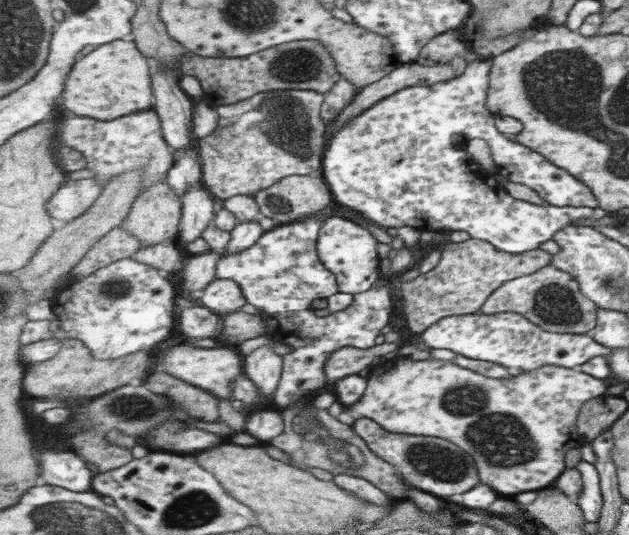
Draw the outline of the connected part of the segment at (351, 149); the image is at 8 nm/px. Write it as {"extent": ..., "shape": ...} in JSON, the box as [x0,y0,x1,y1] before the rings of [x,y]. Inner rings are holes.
{"extent":[323,58,598,254],"shape":[[[482,58],[478,59],[477,61],[469,62],[469,65],[467,66],[466,70],[463,72],[462,75],[459,75],[458,77],[455,77],[453,80],[450,80],[449,82],[438,82],[437,84],[431,84],[431,85],[413,85],[412,87],[407,87],[399,90],[399,92],[396,92],[395,94],[392,94],[391,96],[388,96],[387,98],[383,98],[383,100],[380,100],[377,104],[373,105],[373,108],[369,108],[367,112],[363,112],[359,118],[355,118],[355,120],[351,120],[343,130],[339,130],[337,134],[333,134],[333,138],[329,138],[327,146],[327,154],[326,157],[323,159],[323,177],[326,179],[326,183],[331,186],[331,190],[333,190],[333,194],[335,194],[335,198],[341,202],[341,204],[345,204],[345,206],[349,206],[349,208],[355,208],[355,210],[359,210],[363,216],[367,217],[373,222],[376,222],[381,227],[389,227],[389,228],[403,228],[403,226],[412,226],[417,230],[429,230],[434,232],[439,232],[442,230],[464,230],[467,232],[471,237],[487,241],[488,243],[491,243],[491,246],[494,246],[498,248],[499,250],[509,253],[509,254],[521,254],[525,253],[527,250],[533,250],[539,246],[542,242],[545,241],[551,241],[552,237],[555,233],[558,232],[559,229],[565,228],[571,220],[581,220],[581,218],[591,218],[591,214],[593,214],[593,208],[597,207],[598,204],[595,202],[595,198],[593,198],[593,194],[589,192],[589,188],[585,188],[583,184],[581,184],[581,181],[579,179],[573,178],[568,172],[565,172],[562,168],[559,168],[558,166],[555,166],[554,164],[551,164],[546,158],[543,158],[541,154],[538,152],[535,152],[534,150],[528,149],[526,146],[523,146],[522,144],[516,144],[516,141],[512,139],[512,137],[505,136],[502,132],[499,132],[497,129],[495,129],[494,126],[494,120],[495,116],[489,112],[488,109],[488,72],[490,72],[491,69],[491,62],[489,58]],[[474,138],[485,138],[487,141],[487,146],[489,147],[489,152],[491,155],[491,160],[494,166],[496,167],[496,173],[499,174],[501,177],[507,178],[508,181],[511,182],[518,182],[519,184],[524,184],[525,186],[528,186],[533,192],[536,192],[541,198],[541,200],[545,200],[548,206],[539,206],[535,204],[529,204],[529,202],[521,201],[521,200],[515,200],[515,198],[511,198],[511,196],[507,196],[507,193],[505,189],[501,190],[499,188],[499,184],[497,181],[495,181],[494,174],[491,176],[487,176],[488,170],[483,168],[483,166],[477,164],[477,162],[474,162],[471,154],[468,153],[468,150],[466,149],[468,146],[468,141],[473,140]]]}

